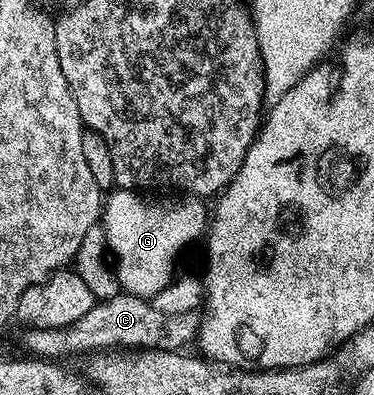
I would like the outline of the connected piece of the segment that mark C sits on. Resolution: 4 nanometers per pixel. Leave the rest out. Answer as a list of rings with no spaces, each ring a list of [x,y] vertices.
[[[119,291],[116,296],[112,296],[108,300],[97,300],[92,310],[88,311],[82,318],[76,319],[75,322],[70,323],[66,327],[56,328],[27,328],[22,341],[25,347],[40,359],[58,361],[66,359],[62,357],[68,357],[76,353],[87,353],[93,351],[102,351],[105,349],[114,349],[121,347],[124,349],[158,349],[158,350],[172,350],[179,352],[184,348],[187,348],[188,343],[193,344],[198,336],[199,327],[201,325],[201,314],[198,314],[190,309],[186,311],[180,311],[178,313],[172,313],[170,311],[164,311],[156,307],[149,298],[134,296],[131,293],[123,293]]]

